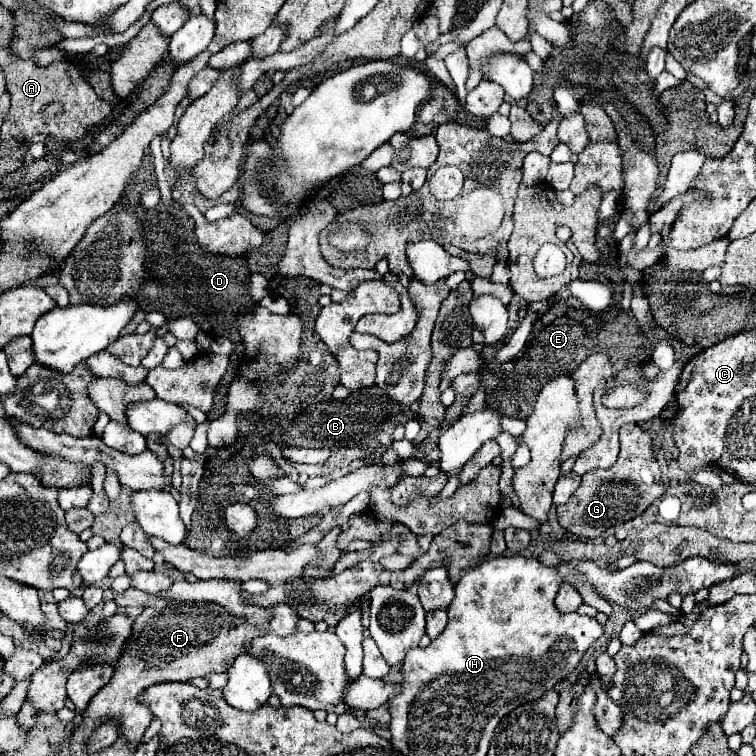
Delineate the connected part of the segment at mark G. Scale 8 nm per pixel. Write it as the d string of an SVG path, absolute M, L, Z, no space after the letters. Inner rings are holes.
M627 423L619 429L621 451L613 467L607 471L589 471L583 475L579 489L565 505L557 505L559 523L579 537L601 537L609 527L629 521L641 515L655 499L665 495L659 465L651 453L651 437L635 423Z

